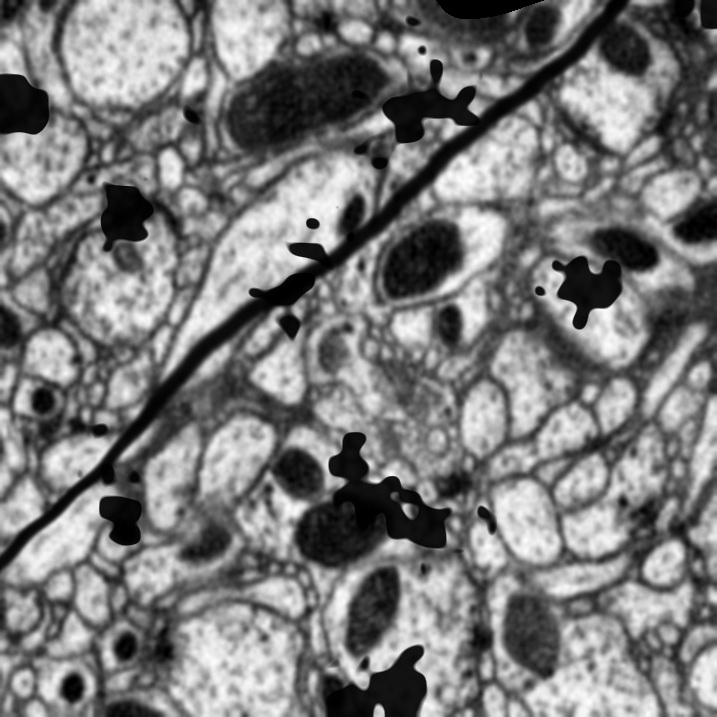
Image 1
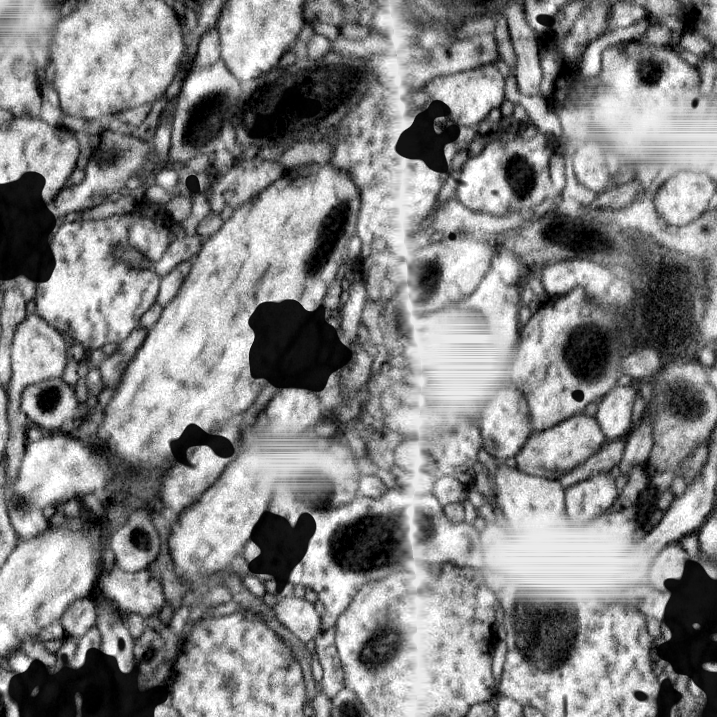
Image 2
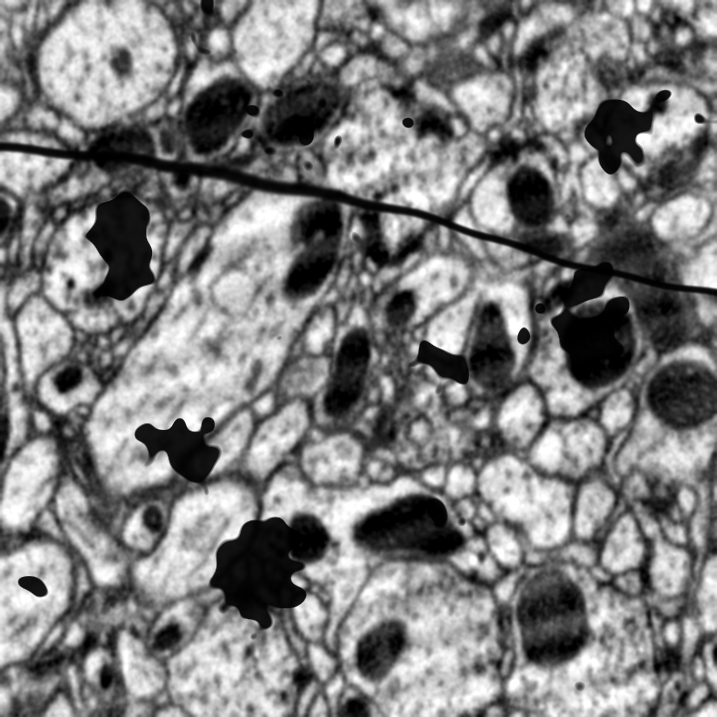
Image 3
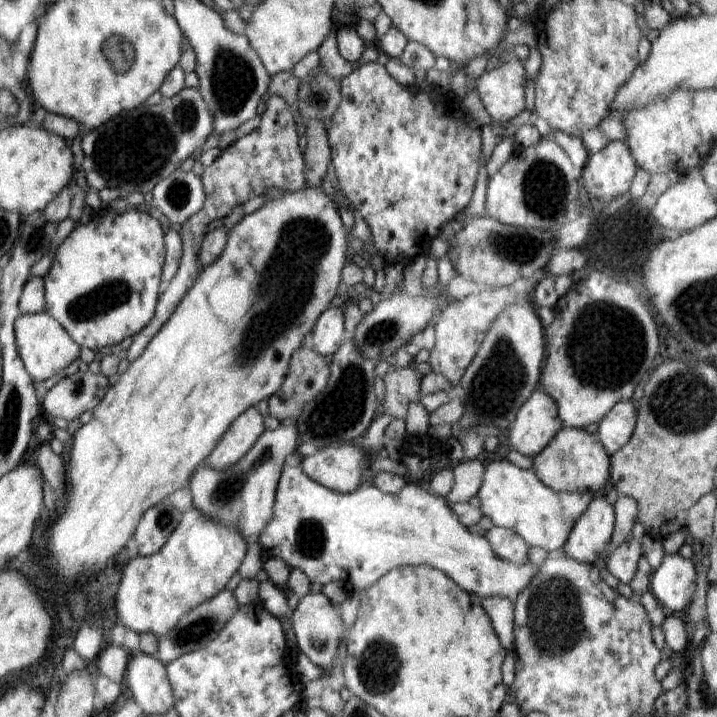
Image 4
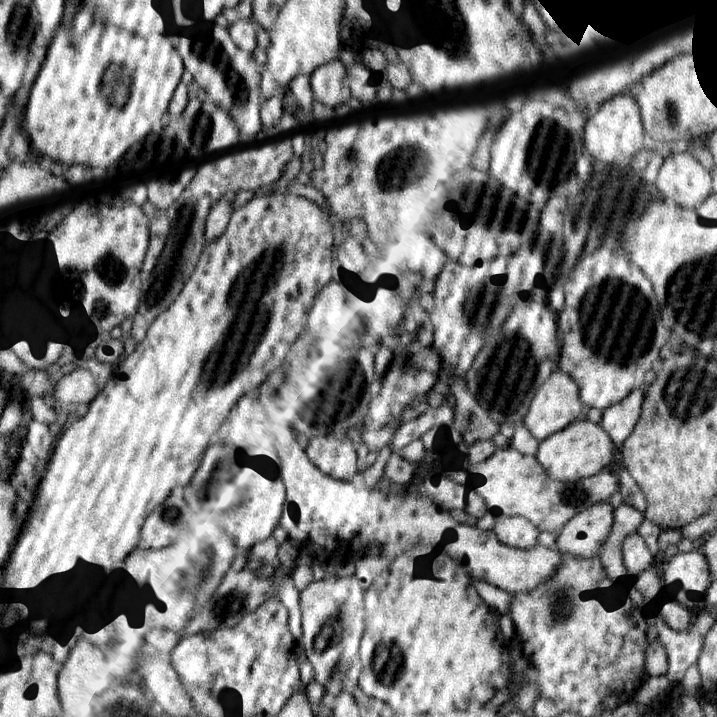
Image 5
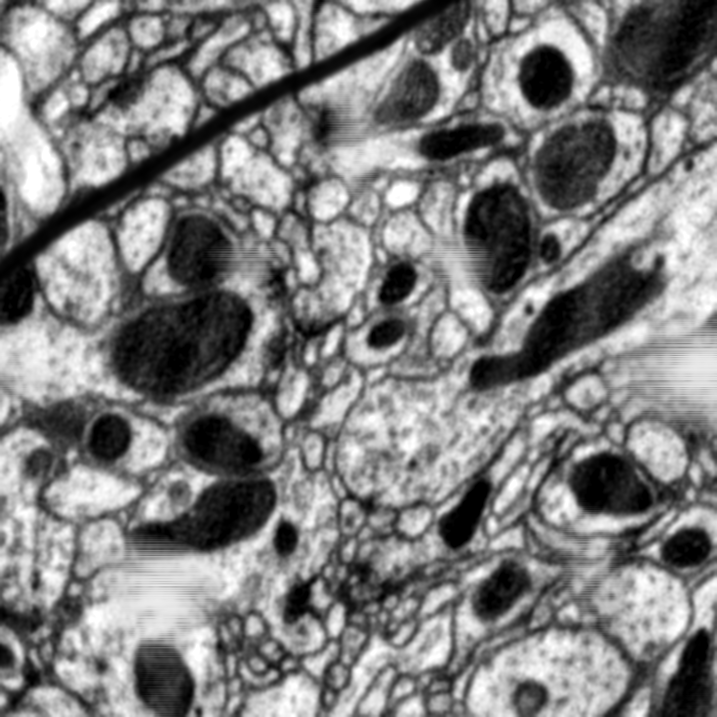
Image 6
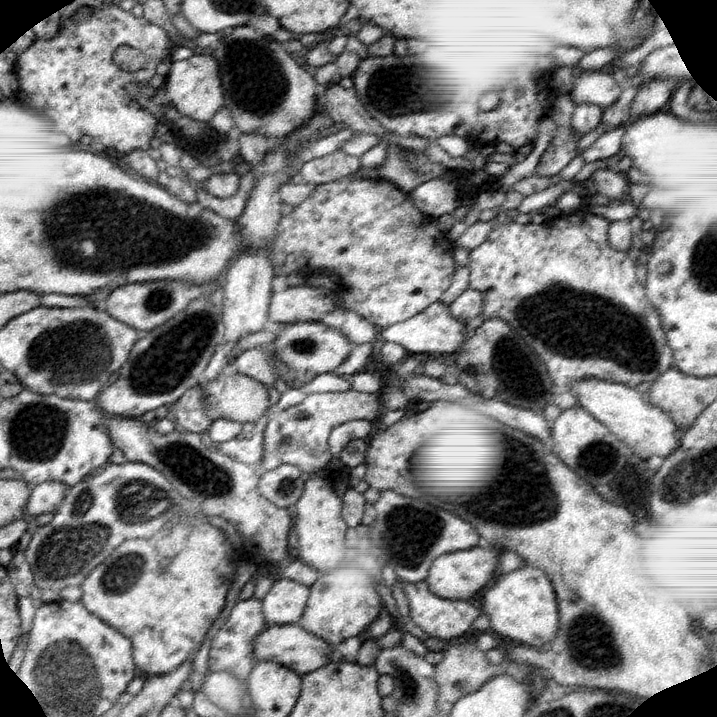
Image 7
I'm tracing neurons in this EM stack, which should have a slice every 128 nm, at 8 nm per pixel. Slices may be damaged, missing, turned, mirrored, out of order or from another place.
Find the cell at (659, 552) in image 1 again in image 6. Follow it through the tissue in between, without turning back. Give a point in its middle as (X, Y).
(105, 56)

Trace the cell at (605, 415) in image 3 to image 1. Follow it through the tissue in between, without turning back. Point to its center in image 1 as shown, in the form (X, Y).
(614, 411)

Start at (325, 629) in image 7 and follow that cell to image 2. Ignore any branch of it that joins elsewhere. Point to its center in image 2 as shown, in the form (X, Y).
(548, 454)

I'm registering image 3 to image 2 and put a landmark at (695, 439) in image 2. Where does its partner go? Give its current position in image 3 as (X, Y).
(697, 434)

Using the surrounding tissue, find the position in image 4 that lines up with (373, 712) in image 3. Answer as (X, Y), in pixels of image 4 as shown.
(372, 715)

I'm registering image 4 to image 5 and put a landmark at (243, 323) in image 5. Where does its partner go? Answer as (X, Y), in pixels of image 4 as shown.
(254, 335)

